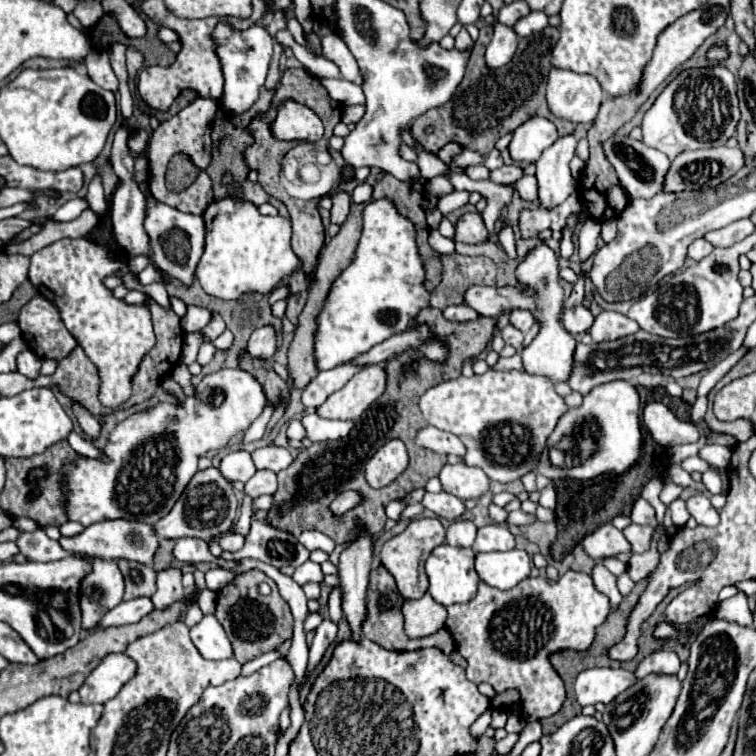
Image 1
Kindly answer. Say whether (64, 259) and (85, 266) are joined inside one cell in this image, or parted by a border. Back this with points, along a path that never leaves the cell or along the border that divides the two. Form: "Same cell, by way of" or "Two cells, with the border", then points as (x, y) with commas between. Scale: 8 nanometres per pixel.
Same cell, by way of (68, 273)

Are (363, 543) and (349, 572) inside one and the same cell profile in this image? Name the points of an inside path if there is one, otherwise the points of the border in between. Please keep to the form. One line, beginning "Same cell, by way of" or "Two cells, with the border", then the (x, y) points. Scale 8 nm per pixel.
Same cell, by way of (349, 570)

